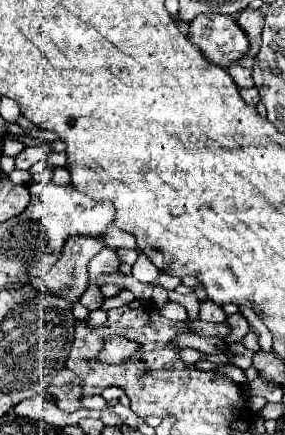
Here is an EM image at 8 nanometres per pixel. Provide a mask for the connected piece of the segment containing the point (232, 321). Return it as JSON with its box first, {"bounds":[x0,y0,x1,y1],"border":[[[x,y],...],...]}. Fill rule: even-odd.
{"bounds":[223,313,247,345],"border":[[[233,313],[233,315],[227,315],[227,321],[225,321],[229,327],[231,327],[231,333],[223,339],[227,345],[231,343],[241,343],[243,337],[247,335],[247,321],[241,313]]]}

